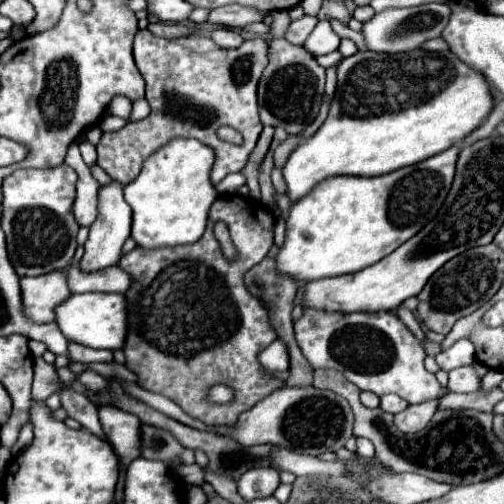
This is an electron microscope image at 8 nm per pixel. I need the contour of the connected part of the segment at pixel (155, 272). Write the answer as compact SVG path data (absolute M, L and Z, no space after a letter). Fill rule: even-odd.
M233 194L233 196L219 196L219 198L213 202L211 210L209 210L209 220L207 220L205 234L203 234L203 238L197 240L195 244L175 246L175 248L167 248L167 250L141 250L141 248L137 246L135 250L131 250L129 254L125 254L125 256L119 260L119 268L133 276L133 284L131 284L129 290L125 292L125 298L127 298L127 338L125 338L125 346L123 346L125 366L127 366L131 372L137 374L137 378L139 378L137 384L139 384L141 388L151 390L151 392L157 392L157 394L173 400L173 402L179 404L189 416L193 416L193 418L197 418L197 420L201 420L201 422L205 422L205 424L209 424L209 426L217 426L217 424L225 424L225 422L237 422L237 418L239 418L241 412L249 410L249 408L255 406L261 398L269 396L277 386L283 386L281 380L275 380L275 378L269 378L269 376L263 376L263 374L261 374L261 364L259 364L259 360L257 360L257 354L259 354L263 348L267 348L277 336L273 334L273 328L269 326L269 320L267 320L267 314L265 314L265 306L261 306L261 302L257 302L257 298L253 298L253 296L249 294L249 290L245 288L245 282L243 282L243 274L245 274L251 266L259 264L259 262L265 258L265 254L269 252L269 248L271 248L271 244L273 244L273 222L275 222L275 220L273 220L273 214L271 214L261 202L257 202L257 200L249 198L249 196L237 196L237 194ZM217 220L227 222L227 226L229 226L229 230L231 230L231 240L233 240L233 244L235 244L235 248L237 248L237 256L235 256L233 260L223 258L223 252L221 252L221 248L219 248L219 242L217 242L215 236L213 236L213 224L215 224ZM217 382L231 386L231 388L235 390L235 394L237 394L237 400L231 402L229 406L211 406L211 404L205 400L205 394L207 394L209 386L213 386L213 384L217 384Z

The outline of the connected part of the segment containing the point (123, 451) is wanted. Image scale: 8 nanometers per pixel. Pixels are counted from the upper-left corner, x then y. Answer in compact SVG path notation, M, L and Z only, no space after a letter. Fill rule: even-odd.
M99 408L99 420L103 432L115 448L119 462L127 468L135 458L141 456L141 422L137 416L119 408Z

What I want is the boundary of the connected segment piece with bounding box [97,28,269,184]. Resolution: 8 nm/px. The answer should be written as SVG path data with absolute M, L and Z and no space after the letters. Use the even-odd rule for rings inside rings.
M147 28L139 30L133 42L133 56L141 76L147 82L151 114L143 120L129 122L117 132L103 132L97 144L97 164L105 168L113 180L129 184L139 176L143 162L173 138L197 138L215 152L215 164L211 168L213 184L231 172L239 172L263 130L259 112L255 110L255 100L257 82L269 62L267 54L269 44L263 38L245 40L233 50L221 50L213 46L213 40L205 34L197 38L165 40L153 36ZM223 124L241 132L241 146L233 146L217 138L215 132Z

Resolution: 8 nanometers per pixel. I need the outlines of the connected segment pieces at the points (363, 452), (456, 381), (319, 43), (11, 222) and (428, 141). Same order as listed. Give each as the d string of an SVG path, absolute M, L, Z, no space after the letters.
M357 438L357 454L363 458L375 458L375 446L365 438Z
M463 366L463 368L449 372L447 388L449 388L449 392L461 392L461 394L477 392L481 388L481 378L477 376L473 366Z
M321 20L315 30L309 34L309 38L303 44L313 56L329 54L339 48L339 36L331 30L331 24L327 20Z
M67 164L47 168L47 170L17 170L3 182L3 232L7 236L7 252L9 260L19 276L41 276L55 270L63 270L71 264L77 242L77 222L73 220L73 200L75 200L75 184L77 184L77 172L69 168Z
M367 50L343 58L337 66L337 90L331 100L327 120L311 138L301 142L293 150L283 168L287 198L291 200L291 204L295 204L303 196L307 196L319 182L331 176L383 176L397 168L413 166L455 146L491 112L493 96L489 88L491 86L487 84L485 76L461 62L451 50L411 50L399 54Z

